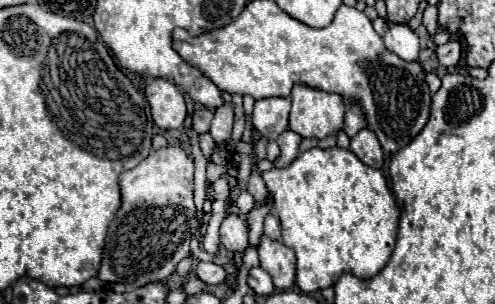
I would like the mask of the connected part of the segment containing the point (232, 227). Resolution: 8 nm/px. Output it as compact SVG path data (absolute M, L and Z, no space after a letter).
M226 215L220 225L220 245L226 251L244 251L248 245L248 227L242 215Z

